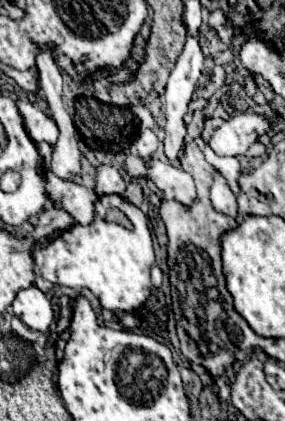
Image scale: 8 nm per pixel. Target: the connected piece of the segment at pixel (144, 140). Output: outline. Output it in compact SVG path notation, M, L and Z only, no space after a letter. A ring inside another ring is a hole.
M152 130L142 132L142 134L138 136L138 140L136 140L136 148L138 148L138 154L140 154L142 158L152 156L152 154L156 152L156 148L158 148L158 136L156 136Z

